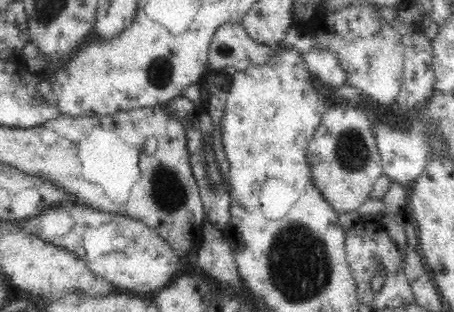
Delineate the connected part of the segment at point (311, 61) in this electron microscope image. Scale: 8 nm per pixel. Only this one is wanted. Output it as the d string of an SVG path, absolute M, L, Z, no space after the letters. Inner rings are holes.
M312 48L303 58L306 70L318 84L338 88L348 83L346 71L340 66L334 51Z

